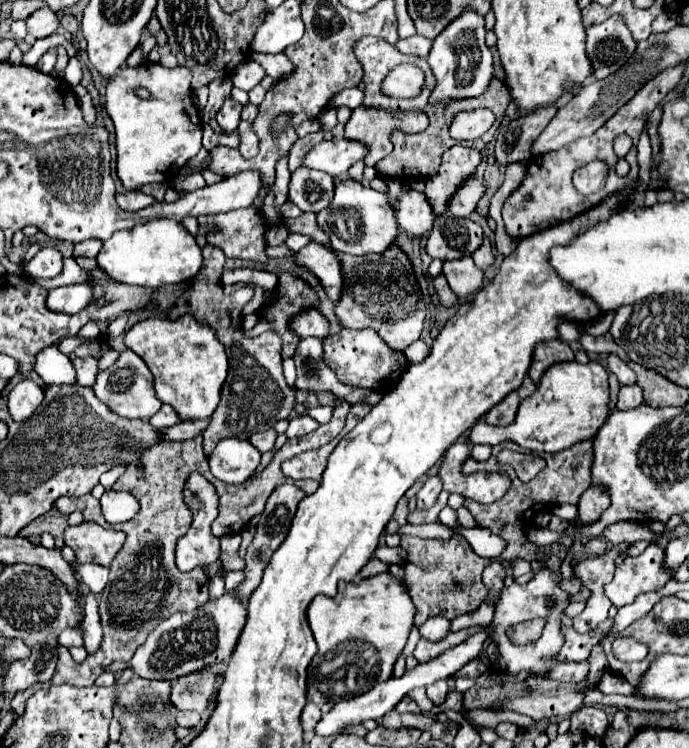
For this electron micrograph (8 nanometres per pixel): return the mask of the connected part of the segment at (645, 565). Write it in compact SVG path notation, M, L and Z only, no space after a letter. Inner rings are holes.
M653 542L647 546L647 550L639 556L627 556L615 570L615 578L605 586L607 598L613 602L613 606L621 608L625 604L631 604L639 594L661 590L669 582L667 570L663 570L663 550Z

